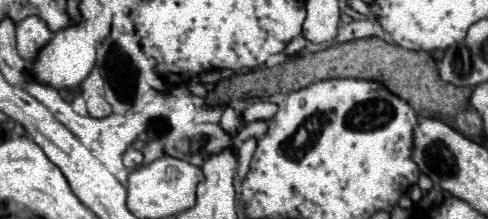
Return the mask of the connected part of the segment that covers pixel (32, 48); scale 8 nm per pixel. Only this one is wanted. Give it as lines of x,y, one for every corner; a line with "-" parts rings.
29,16
17,24
17,50
27,62
35,62
39,50
51,40
51,32
43,20

